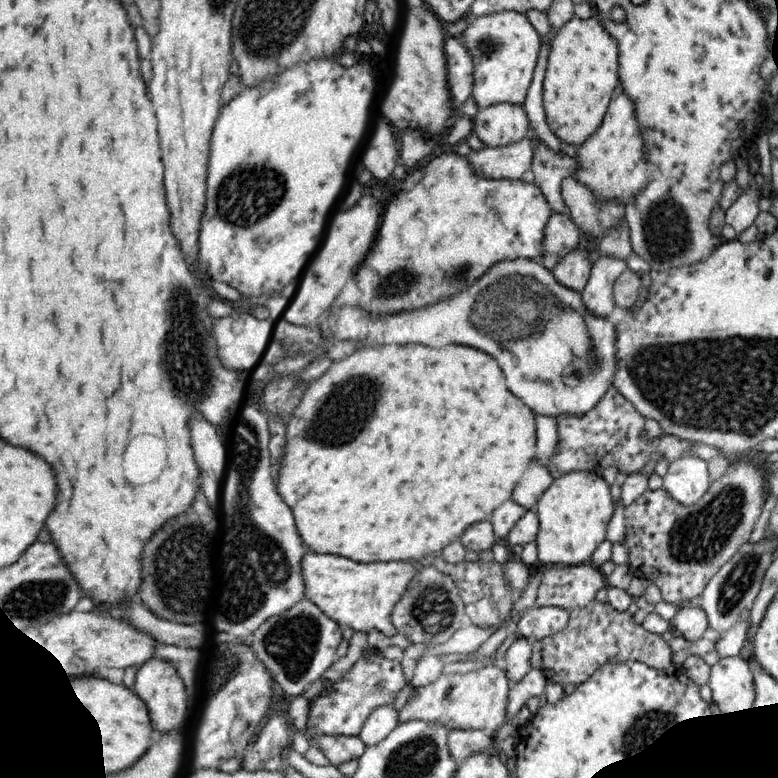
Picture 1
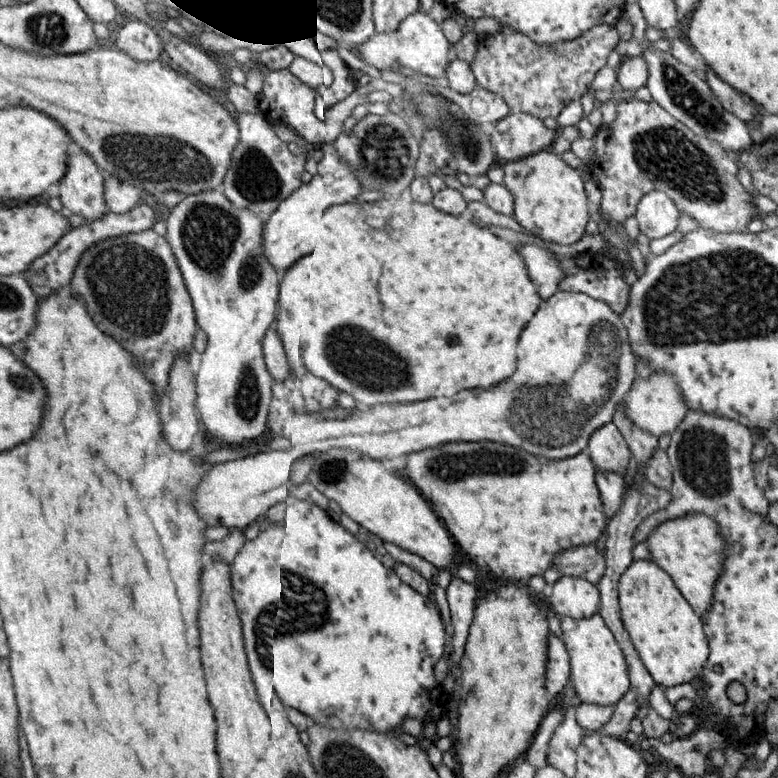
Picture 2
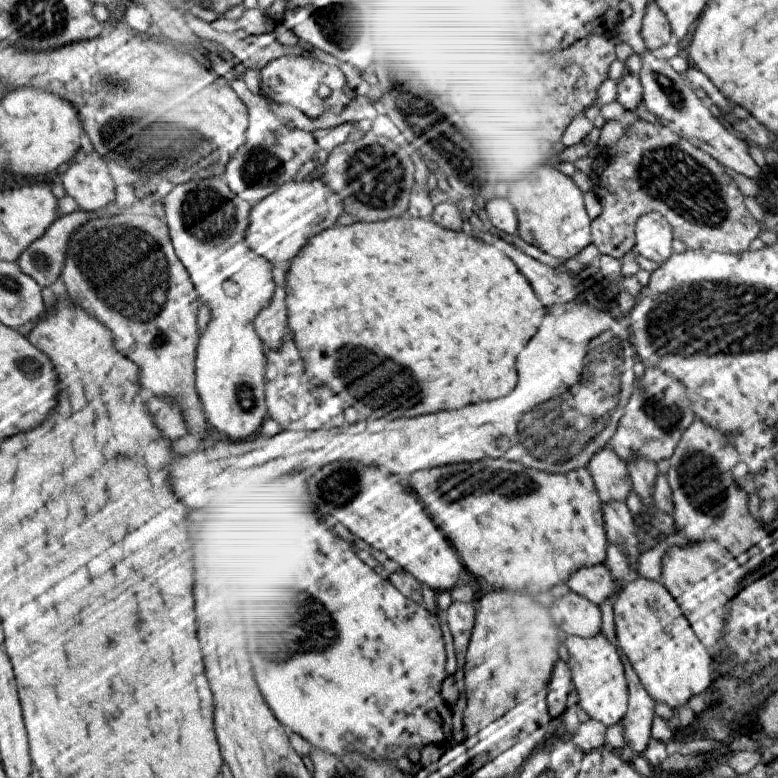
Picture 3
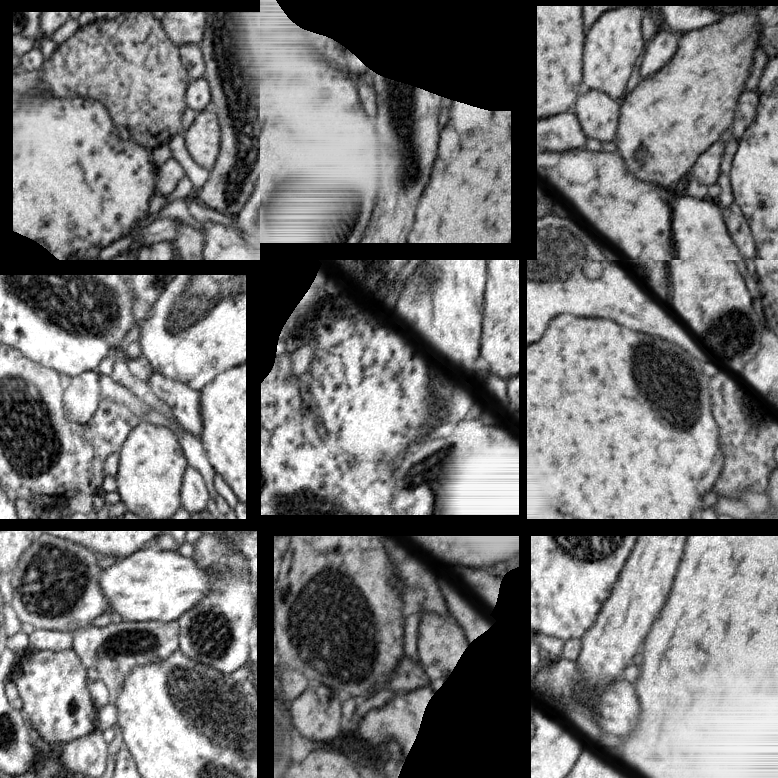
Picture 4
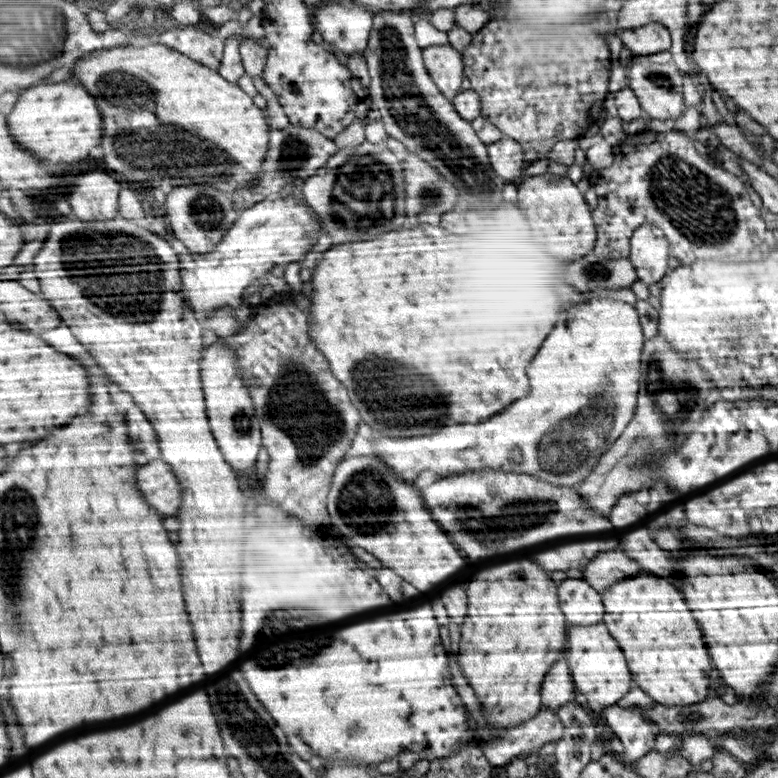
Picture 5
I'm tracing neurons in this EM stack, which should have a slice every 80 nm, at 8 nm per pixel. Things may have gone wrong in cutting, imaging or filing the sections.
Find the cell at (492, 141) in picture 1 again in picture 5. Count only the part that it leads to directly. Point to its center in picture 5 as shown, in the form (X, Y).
(579, 602)

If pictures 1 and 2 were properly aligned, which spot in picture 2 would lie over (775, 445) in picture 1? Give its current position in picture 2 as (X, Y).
(756, 225)

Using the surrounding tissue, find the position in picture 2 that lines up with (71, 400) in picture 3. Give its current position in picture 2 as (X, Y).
(70, 417)

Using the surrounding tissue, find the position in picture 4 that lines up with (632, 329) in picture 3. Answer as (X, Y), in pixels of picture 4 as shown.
(143, 327)

